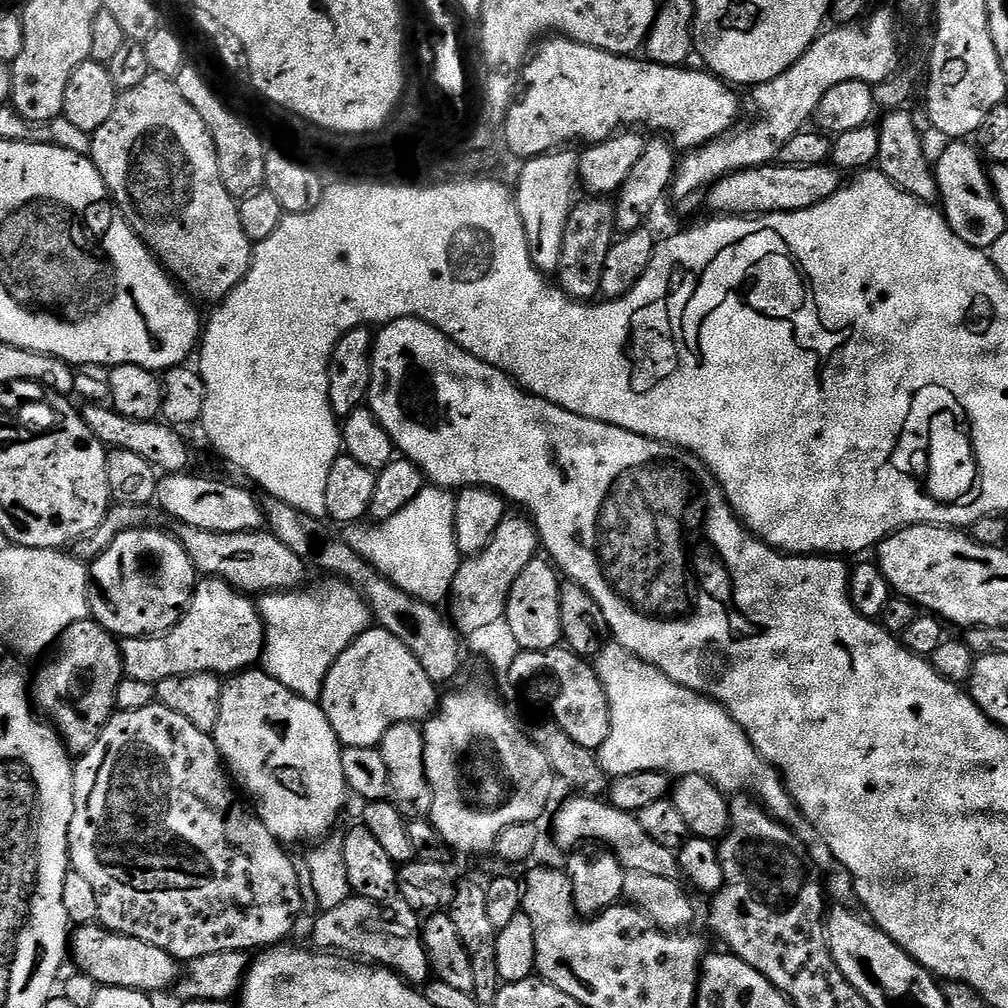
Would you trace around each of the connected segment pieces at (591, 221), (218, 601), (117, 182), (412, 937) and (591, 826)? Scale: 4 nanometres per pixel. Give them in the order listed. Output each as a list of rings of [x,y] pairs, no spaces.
[[[604,198],[584,199],[588,200],[581,199],[573,207],[570,218],[566,222],[566,234],[562,237],[558,284],[573,300],[588,302],[599,293],[602,286],[604,259],[606,254],[610,254],[610,246],[618,233],[615,207]]]
[[[204,578],[197,583],[194,599],[188,605],[183,618],[169,632],[154,636],[134,636],[123,641],[121,655],[124,658],[124,675],[138,678],[138,682],[157,684],[170,678],[189,676],[199,672],[208,672],[221,678],[231,677],[251,669],[252,664],[264,655],[264,620],[260,617],[259,607],[252,604],[245,593],[239,592],[225,580]]]
[[[151,71],[139,86],[134,86],[134,90],[119,93],[114,106],[114,114],[110,114],[110,119],[97,132],[91,133],[91,138],[90,158],[94,162],[98,174],[102,174],[102,178],[106,182],[109,196],[128,219],[128,225],[140,235],[141,240],[148,245],[157,260],[163,264],[168,275],[193,301],[213,300],[213,302],[219,302],[226,299],[248,275],[252,265],[254,245],[246,238],[246,230],[242,230],[242,218],[237,197],[231,196],[222,182],[222,174],[218,170],[218,154],[210,130],[206,126],[206,122],[202,122],[202,114],[198,114],[198,110],[194,110],[194,106],[190,106],[190,102],[186,102],[186,98],[182,98],[182,90],[178,90],[175,79]]]
[[[353,895],[340,906],[319,913],[312,928],[312,940],[317,949],[343,954],[373,966],[389,968],[413,986],[423,986],[430,979],[428,952],[424,949],[421,913],[403,902],[385,906],[378,900]]]
[[[579,794],[571,798],[573,800],[566,801],[552,820],[552,836],[558,847],[575,850],[591,842],[609,848],[618,862],[622,862],[627,873],[655,874],[657,878],[670,878],[674,881],[681,879],[679,855],[654,842],[654,838],[650,838],[646,830],[642,830],[633,813],[618,810],[612,803],[600,798]]]

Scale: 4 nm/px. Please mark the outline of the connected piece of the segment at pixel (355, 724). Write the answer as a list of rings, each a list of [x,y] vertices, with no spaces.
[[[373,626],[336,660],[324,684],[319,706],[344,748],[375,748],[395,724],[427,722],[442,699],[438,685],[422,670],[412,648],[384,628]]]

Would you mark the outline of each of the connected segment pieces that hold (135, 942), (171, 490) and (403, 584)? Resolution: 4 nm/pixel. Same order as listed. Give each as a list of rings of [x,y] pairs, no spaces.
[[[99,923],[77,927],[70,936],[70,956],[76,967],[94,978],[97,986],[106,988],[129,988],[135,992],[157,994],[175,989],[182,976],[181,961],[174,959],[166,950],[150,946],[138,938],[123,936],[101,926]]]
[[[191,471],[169,472],[160,476],[158,490],[156,491],[155,503],[168,516],[173,516],[173,521],[185,524],[186,526],[198,526],[198,530],[210,530],[211,532],[255,532],[263,529],[266,524],[264,510],[261,501],[256,501],[252,492],[239,488],[236,484],[227,484],[224,480],[211,480],[208,476],[191,476]]]
[[[425,486],[398,514],[371,526],[373,528],[353,527],[346,539],[348,545],[369,560],[387,580],[429,602],[440,602],[451,593],[454,574],[458,574],[462,563],[456,541],[456,496],[451,491]]]

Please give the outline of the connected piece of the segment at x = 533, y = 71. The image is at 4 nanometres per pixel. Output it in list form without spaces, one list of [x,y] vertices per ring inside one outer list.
[[[545,39],[522,69],[522,84],[525,84],[525,88],[522,88],[518,99],[504,117],[504,148],[520,161],[533,160],[535,156],[544,156],[547,152],[572,146],[575,140],[585,140],[583,143],[591,146],[610,139],[621,131],[622,126],[639,126],[641,129],[649,128],[649,133],[663,134],[677,149],[691,150],[701,148],[703,144],[737,127],[741,119],[740,100],[719,76],[707,70],[691,72],[688,66],[671,68],[653,64],[647,58],[632,59],[631,55],[615,56],[600,48],[592,48],[589,44],[580,44],[577,40]]]

